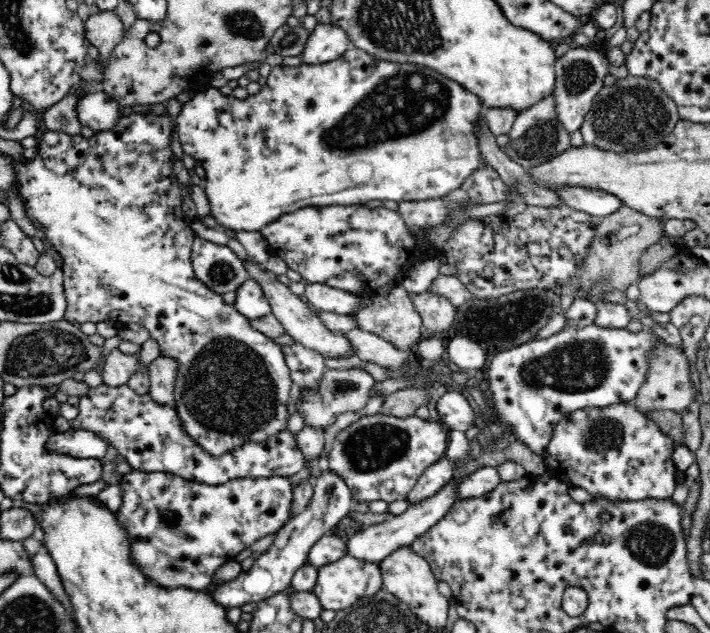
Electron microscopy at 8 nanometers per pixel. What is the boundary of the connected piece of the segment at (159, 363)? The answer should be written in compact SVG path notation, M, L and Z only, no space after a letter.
M158 355L148 366L150 397L160 404L175 404L175 385L178 361L170 356Z

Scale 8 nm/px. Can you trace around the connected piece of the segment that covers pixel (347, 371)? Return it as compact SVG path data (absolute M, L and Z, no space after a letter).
M326 367L326 372L320 380L318 391L313 390L298 390L303 399L296 406L295 412L299 412L304 416L305 426L310 428L323 428L326 430L328 426L332 426L336 422L336 418L340 414L346 412L360 412L368 399L370 398L370 390L374 386L375 381L372 376L359 367L344 368L344 370L332 370Z

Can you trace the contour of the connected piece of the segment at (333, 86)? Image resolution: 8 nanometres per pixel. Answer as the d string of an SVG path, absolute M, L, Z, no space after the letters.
M351 46L342 56L328 62L318 64L302 62L293 67L275 66L267 76L265 86L261 87L257 94L248 95L244 99L238 99L232 94L224 95L216 87L196 91L189 101L182 104L182 109L175 118L175 130L183 152L192 156L206 172L202 186L210 204L211 218L215 218L216 222L226 230L258 232L280 216L305 206L362 205L368 200L394 200L398 203L400 200L430 200L448 195L449 192L459 189L477 168L489 165L480 154L481 150L478 148L475 135L475 126L484 121L483 114L486 110L475 94L468 92L447 76L434 72L432 68L371 58L368 52Z

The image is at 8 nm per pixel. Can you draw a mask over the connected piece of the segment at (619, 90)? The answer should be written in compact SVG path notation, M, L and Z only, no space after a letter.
M629 74L626 78L617 78L611 87L604 85L600 88L579 129L586 144L612 152L628 152L654 148L664 142L680 119L676 103L670 100L656 81Z

